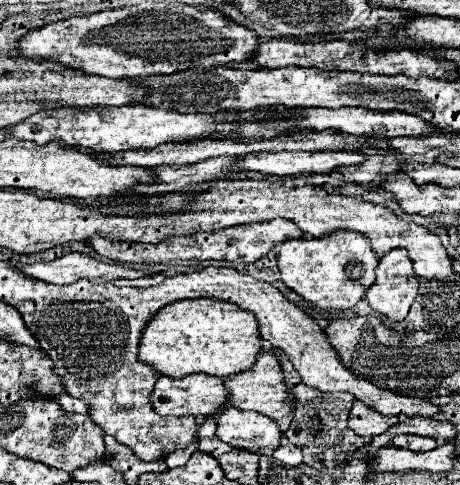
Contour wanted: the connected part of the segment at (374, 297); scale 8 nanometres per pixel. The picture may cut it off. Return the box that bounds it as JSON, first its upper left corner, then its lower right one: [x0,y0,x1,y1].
[367,248,419,322]

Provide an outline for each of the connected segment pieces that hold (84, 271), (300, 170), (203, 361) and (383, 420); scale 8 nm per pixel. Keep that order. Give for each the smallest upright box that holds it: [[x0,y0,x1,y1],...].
[[17,252,149,286],[237,152,367,174],[139,298,261,378],[349,400,399,438]]

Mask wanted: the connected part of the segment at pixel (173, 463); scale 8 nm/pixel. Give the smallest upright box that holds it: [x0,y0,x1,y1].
[165,440,197,468]

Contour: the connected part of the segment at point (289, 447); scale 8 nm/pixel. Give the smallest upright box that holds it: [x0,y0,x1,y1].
[271,436,303,466]

